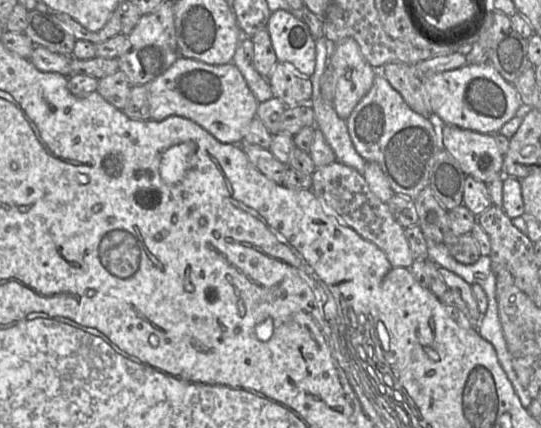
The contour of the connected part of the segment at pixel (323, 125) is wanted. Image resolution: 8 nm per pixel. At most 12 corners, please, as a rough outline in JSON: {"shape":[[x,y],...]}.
{"shape":[[316,41],[310,105],[336,161],[362,174],[346,120],[321,96],[320,80],[334,42]]}

